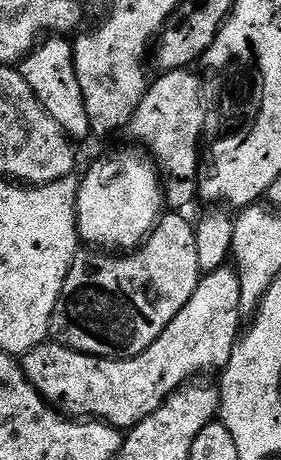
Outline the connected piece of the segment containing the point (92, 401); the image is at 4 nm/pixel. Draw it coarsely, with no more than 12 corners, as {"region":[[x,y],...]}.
{"region":[[235,266],[201,274],[135,359],[55,341],[24,376],[68,417],[131,429],[223,372],[242,334]]}

